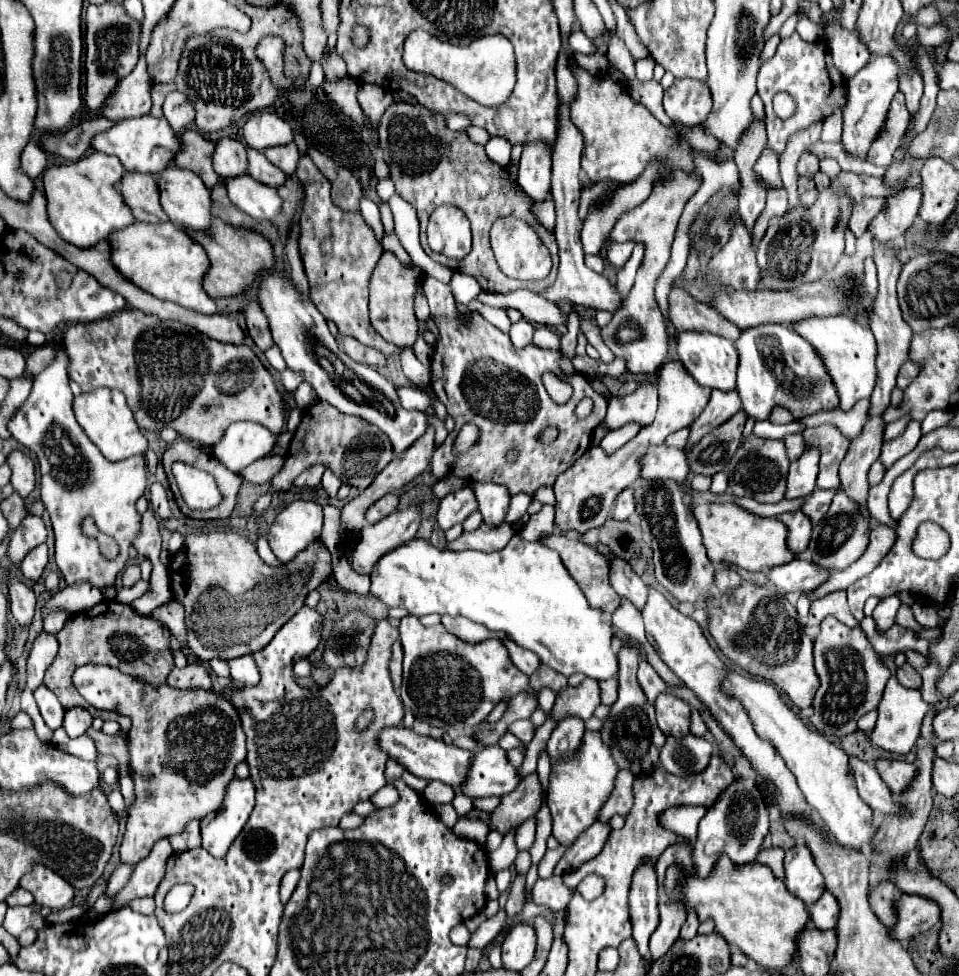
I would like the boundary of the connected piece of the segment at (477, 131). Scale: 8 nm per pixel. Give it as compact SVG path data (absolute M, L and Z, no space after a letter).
M476 126L469 127L465 132L473 142L482 145L485 145L491 138L486 130Z

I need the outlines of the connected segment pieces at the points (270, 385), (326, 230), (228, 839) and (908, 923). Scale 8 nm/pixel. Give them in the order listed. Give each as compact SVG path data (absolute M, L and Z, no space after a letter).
M132 308L94 322L74 324L68 328L62 342L70 356L70 378L80 384L82 392L92 392L98 388L120 390L126 396L128 406L134 412L134 418L142 430L160 432L162 428L170 426L180 436L206 446L216 444L222 438L224 430L238 420L258 422L274 434L282 432L286 404L278 394L270 372L244 344L234 346L210 340L194 328L172 320L160 320Z
M308 154L298 160L296 176L304 184L306 200L300 216L300 256L310 280L310 298L324 318L332 320L342 336L352 336L364 346L376 348L386 356L398 354L400 348L388 344L370 324L368 318L368 282L382 256L382 246L376 242L372 228L360 212L344 212L330 200L330 182L316 168Z
M234 778L228 782L222 808L200 820L202 846L214 858L224 858L236 836L242 832L254 808L254 794L256 788L250 778Z
M906 894L896 902L898 922L894 926L894 938L912 940L914 936L940 924L940 906L924 896Z

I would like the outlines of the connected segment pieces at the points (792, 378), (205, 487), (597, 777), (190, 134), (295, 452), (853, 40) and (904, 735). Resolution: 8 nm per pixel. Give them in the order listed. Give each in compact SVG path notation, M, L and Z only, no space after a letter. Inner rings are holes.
M768 324L748 328L736 340L740 354L736 392L742 400L742 410L756 420L768 420L774 406L792 412L794 420L816 414L820 410L836 410L836 388L828 380L828 372L812 344L792 332L784 324Z
M176 462L172 466L172 472L174 472L174 478L182 492L182 498L186 500L186 504L190 508L208 510L222 501L216 480L208 472L182 464L182 462ZM192 472L196 472L196 474L192 474Z
M584 732L584 742L574 758L560 760L550 774L550 790L548 790L548 806L554 818L554 836L560 844L574 844L580 832L584 832L592 822L596 822L598 810L608 800L614 778L616 778L616 762L608 752L608 744L604 744L600 732Z
M186 130L182 134L182 140L186 140L186 150L182 152L182 156L176 158L176 166L178 168L190 168L194 174L200 174L200 178L204 180L204 184L208 184L208 188L216 186L220 176L214 172L212 166L212 152L214 152L214 142L204 140L196 130Z
M318 400L316 404L312 404L310 408L304 410L302 422L292 436L292 444L288 448L284 468L280 470L280 476L276 476L276 480L272 480L268 492L274 494L280 490L290 490L290 482L302 470L306 470L308 466L312 466L316 462L324 462L342 480L342 484L364 490L370 486L374 476L386 468L386 464L390 460L392 460L392 444L384 432L380 432L366 420L342 414L336 408L332 408L330 404L324 404L322 400ZM370 462L372 462L372 476L364 474L364 478L362 476L356 478L356 470L370 468ZM374 468L376 468L376 474L374 474Z
M832 22L824 28L828 46L832 50L832 58L836 68L844 74L844 78L852 78L858 70L862 70L870 62L870 52L860 36L854 30L846 30L840 22Z
M879 654L880 662L884 666L888 666L888 670L892 672L892 680L888 680L886 684L886 690L884 690L884 696L880 700L880 706L878 706L878 722L876 722L876 728L872 730L870 734L870 744L876 746L876 748L882 748L886 752L892 752L892 754L908 754L914 744L916 744L916 738L920 736L920 726L922 726L922 720L924 716L932 710L932 704L926 704L920 696L918 690L908 690L904 686L900 686L900 682L896 680L896 664L894 664L894 658L896 654Z

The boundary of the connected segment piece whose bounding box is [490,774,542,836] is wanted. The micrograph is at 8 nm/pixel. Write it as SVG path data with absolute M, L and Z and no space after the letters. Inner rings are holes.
M530 774L514 792L500 798L500 804L490 812L490 830L500 830L500 834L506 836L510 830L532 818L538 812L540 804L542 788L538 774Z

